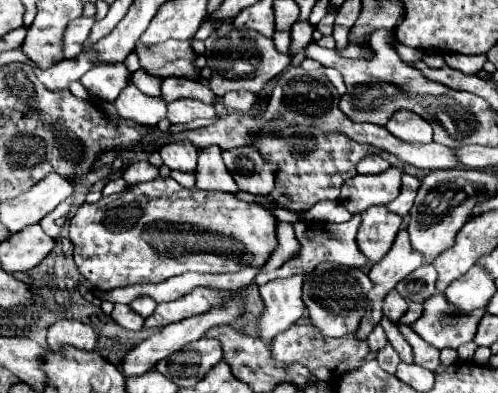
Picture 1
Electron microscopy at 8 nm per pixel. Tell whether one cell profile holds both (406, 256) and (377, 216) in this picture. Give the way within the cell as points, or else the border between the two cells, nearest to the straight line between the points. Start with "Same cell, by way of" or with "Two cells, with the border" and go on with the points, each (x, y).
Two cells, with the border (369, 265), (378, 263), (388, 253), (396, 235), (405, 226)

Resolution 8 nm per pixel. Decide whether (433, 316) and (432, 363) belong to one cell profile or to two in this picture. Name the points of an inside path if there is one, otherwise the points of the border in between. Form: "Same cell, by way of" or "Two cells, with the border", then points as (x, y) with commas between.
Two cells, with the border (411, 326), (415, 334), (418, 334), (426, 343), (430, 343), (430, 345), (440, 350)

